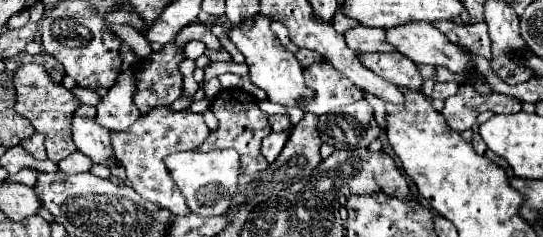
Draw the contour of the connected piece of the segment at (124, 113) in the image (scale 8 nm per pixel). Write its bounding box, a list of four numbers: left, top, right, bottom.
[95,43,141,131]

